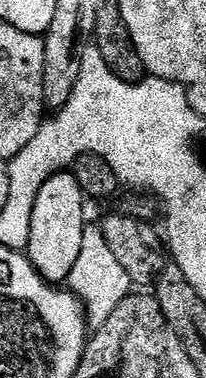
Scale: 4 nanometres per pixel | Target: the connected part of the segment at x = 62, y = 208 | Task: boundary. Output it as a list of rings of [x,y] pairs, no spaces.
[[[63,171],[52,175],[40,187],[36,195],[36,207],[32,207],[32,231],[25,247],[34,269],[47,283],[69,282],[72,267],[80,259],[80,247],[84,243],[86,226],[86,192],[76,183],[73,172]]]

